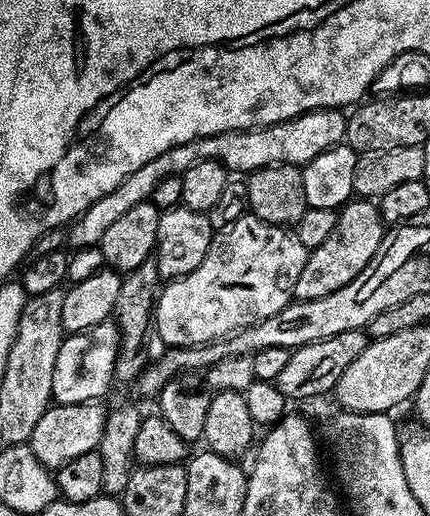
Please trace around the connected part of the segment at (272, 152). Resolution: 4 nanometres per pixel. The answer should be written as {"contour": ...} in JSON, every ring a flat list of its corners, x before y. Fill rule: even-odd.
{"contour":[[330,107,320,111,310,111,304,115,293,117,289,121,281,121,277,125,268,127,254,127,251,131,226,131,209,137,201,137,193,141,185,141,185,145,173,145,161,157,153,157,153,161,145,161,137,173,129,173,117,189,105,193,89,209,85,209,78,219,69,227,69,243,72,248,98,247,101,236,107,232,109,225,113,225,133,205,148,202,165,177,177,175,182,177,185,169,197,165,200,161,217,161,228,173,243,171,250,173,257,169,276,167,277,165,293,165,303,167,313,157,325,153,329,149,340,146,347,138,347,115,340,108]]}

